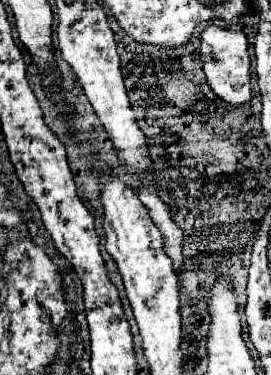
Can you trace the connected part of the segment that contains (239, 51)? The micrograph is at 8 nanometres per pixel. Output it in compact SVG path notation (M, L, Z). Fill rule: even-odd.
M208 25L200 37L200 61L208 85L220 99L232 105L250 101L250 55L248 41L242 31L224 31L222 27Z

